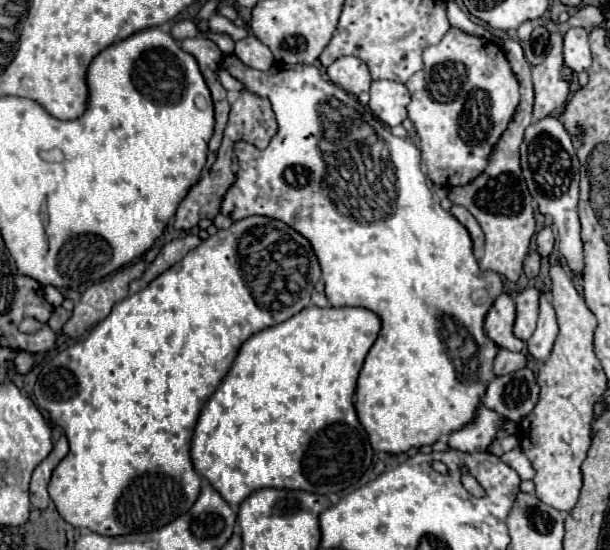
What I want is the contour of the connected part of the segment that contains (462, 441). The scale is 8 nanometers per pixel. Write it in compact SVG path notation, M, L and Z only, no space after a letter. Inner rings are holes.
M482 406L468 426L450 434L448 444L460 452L490 452L500 432L504 432L504 416Z

